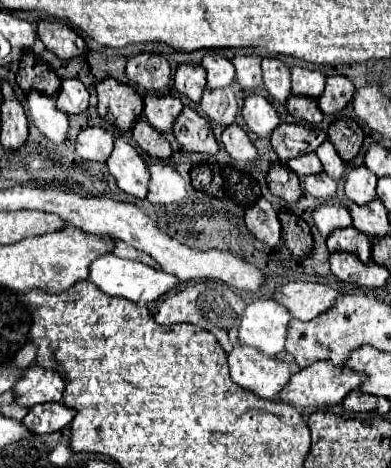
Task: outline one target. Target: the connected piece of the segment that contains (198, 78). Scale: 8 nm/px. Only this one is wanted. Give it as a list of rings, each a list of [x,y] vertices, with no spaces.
[[[179,64],[173,82],[181,94],[193,102],[199,102],[205,90],[205,70],[201,64]]]

